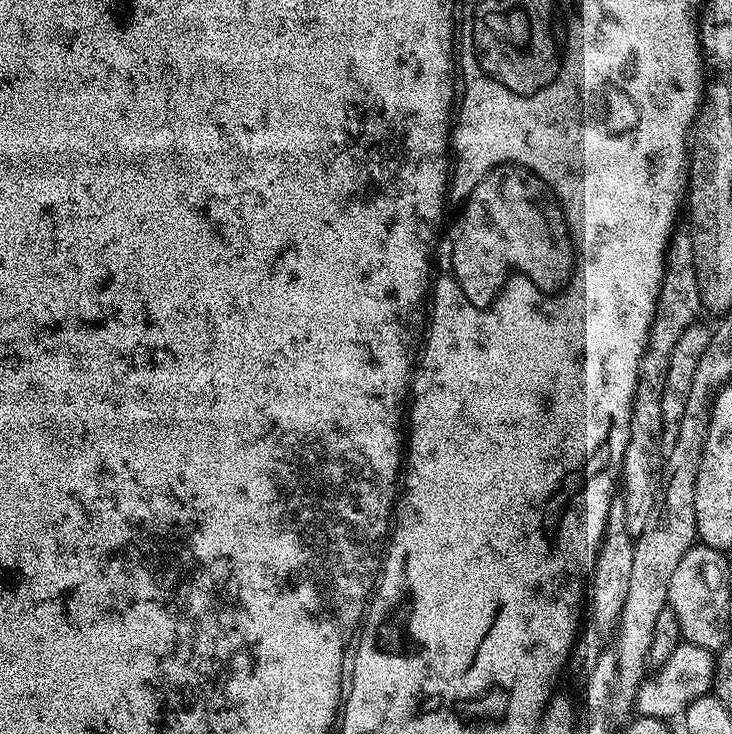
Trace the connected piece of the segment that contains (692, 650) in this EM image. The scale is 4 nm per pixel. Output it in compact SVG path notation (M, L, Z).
M682 642L670 654L666 666L655 669L640 684L637 690L634 708L642 716L659 716L661 718L679 717L688 704L712 692L712 679L716 676L716 658L702 646Z

